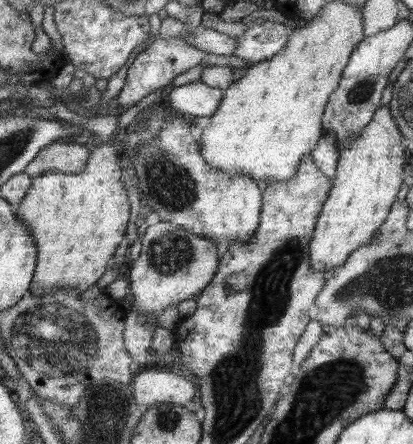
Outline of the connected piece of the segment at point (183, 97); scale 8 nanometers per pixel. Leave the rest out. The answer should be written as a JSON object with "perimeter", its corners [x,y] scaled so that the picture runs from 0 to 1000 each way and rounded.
{"perimeter":[[[484,180],[419,196],[409,209],[409,243],[453,261],[499,261],[525,248],[540,207],[530,198],[508,196]]]}

